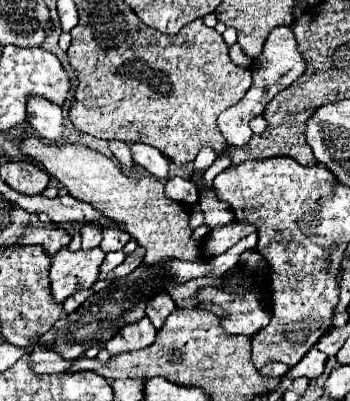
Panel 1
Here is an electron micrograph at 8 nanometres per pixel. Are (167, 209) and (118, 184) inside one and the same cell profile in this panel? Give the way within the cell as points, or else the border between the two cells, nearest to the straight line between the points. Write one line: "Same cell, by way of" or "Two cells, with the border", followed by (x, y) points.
Same cell, by way of (142, 196)

